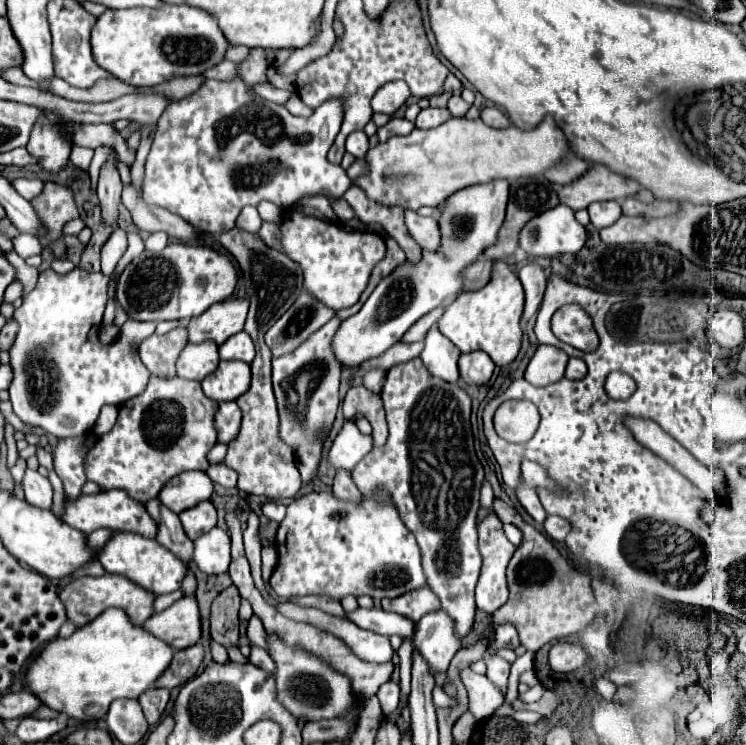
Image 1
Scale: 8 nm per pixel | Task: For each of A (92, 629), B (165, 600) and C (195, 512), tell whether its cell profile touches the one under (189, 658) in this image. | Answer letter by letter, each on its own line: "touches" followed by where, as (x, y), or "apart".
A: touches (164, 669)
B: apart
C: apart

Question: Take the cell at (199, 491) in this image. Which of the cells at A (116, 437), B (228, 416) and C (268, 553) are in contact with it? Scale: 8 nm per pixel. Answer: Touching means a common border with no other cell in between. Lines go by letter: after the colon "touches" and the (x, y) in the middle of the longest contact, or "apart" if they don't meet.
A: touches (176, 475)
B: apart
C: apart

